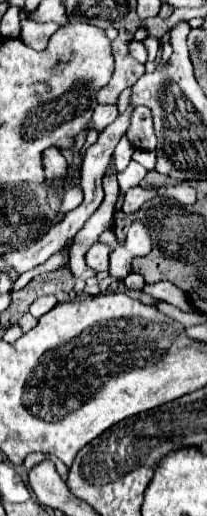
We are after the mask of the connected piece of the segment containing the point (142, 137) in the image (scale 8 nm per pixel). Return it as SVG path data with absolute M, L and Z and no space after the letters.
M134 108L126 136L134 148L156 150L157 138L150 108Z

